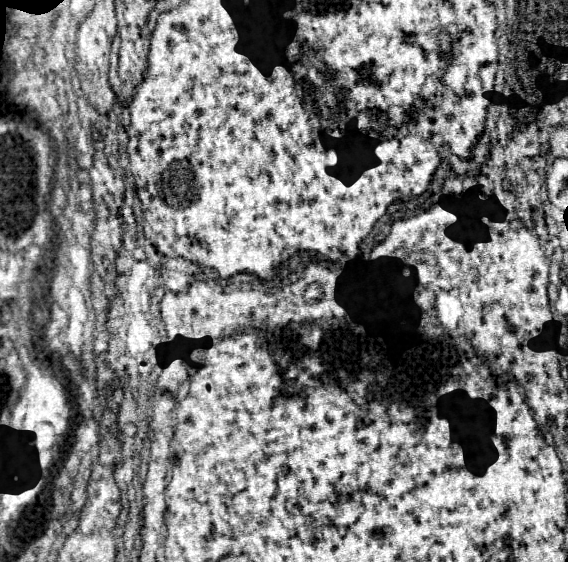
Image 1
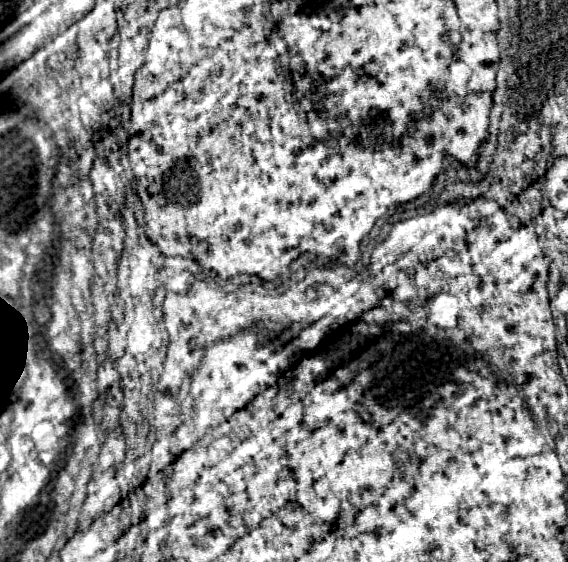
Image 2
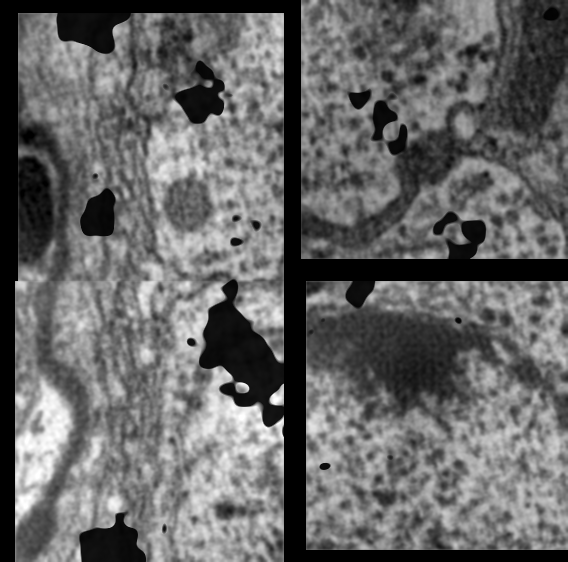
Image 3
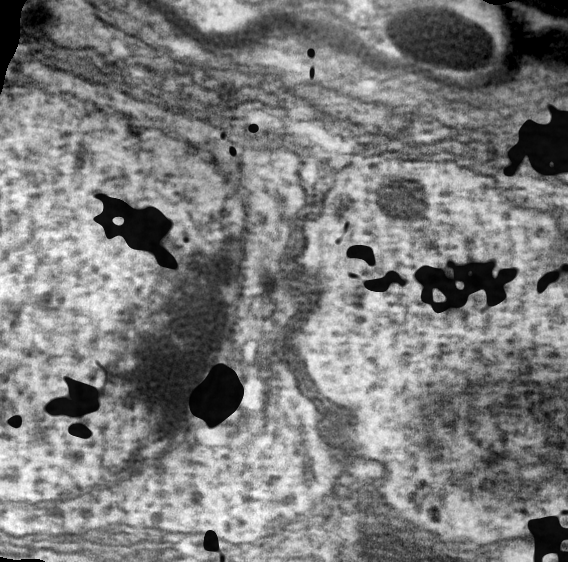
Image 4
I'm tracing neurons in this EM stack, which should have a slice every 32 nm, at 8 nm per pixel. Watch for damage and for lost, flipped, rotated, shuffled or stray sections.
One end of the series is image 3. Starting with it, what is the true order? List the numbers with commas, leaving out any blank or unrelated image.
3, 4, 1, 2

